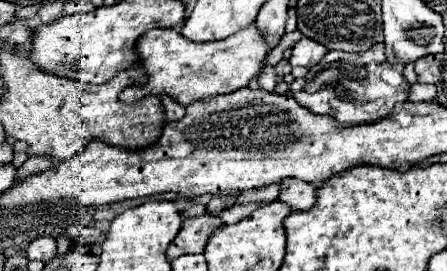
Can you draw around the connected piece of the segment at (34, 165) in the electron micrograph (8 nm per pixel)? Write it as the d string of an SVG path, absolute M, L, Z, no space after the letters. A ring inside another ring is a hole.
M42 154L42 156L30 156L30 158L28 158L20 168L18 168L16 182L24 180L24 178L26 178L26 176L30 176L30 174L44 172L44 170L48 170L50 166L54 166L54 160L52 160L50 156L46 156L46 154Z

